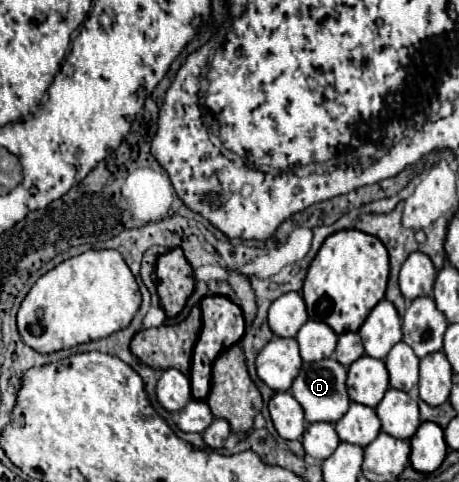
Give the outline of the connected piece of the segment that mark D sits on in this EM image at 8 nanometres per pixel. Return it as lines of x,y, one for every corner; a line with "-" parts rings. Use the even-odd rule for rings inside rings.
335,358
303,364
299,376
293,380
291,390
293,390
295,400
303,406
307,422
311,424
313,422
337,422
347,412
351,398
347,396
345,380
347,380
347,368
339,364

